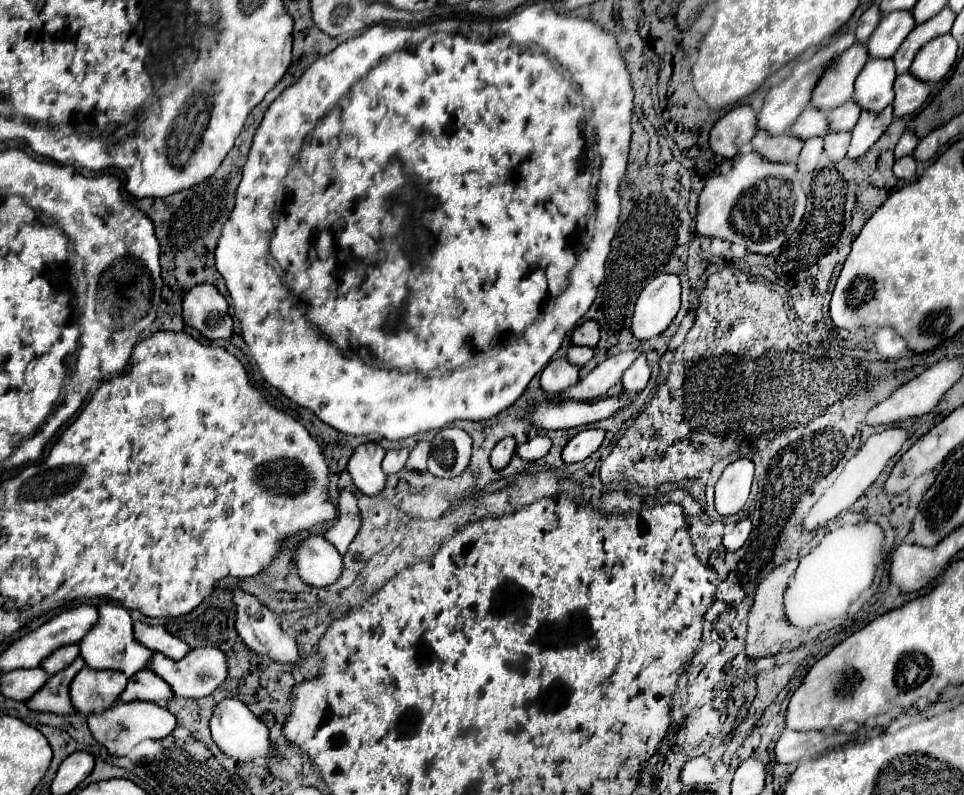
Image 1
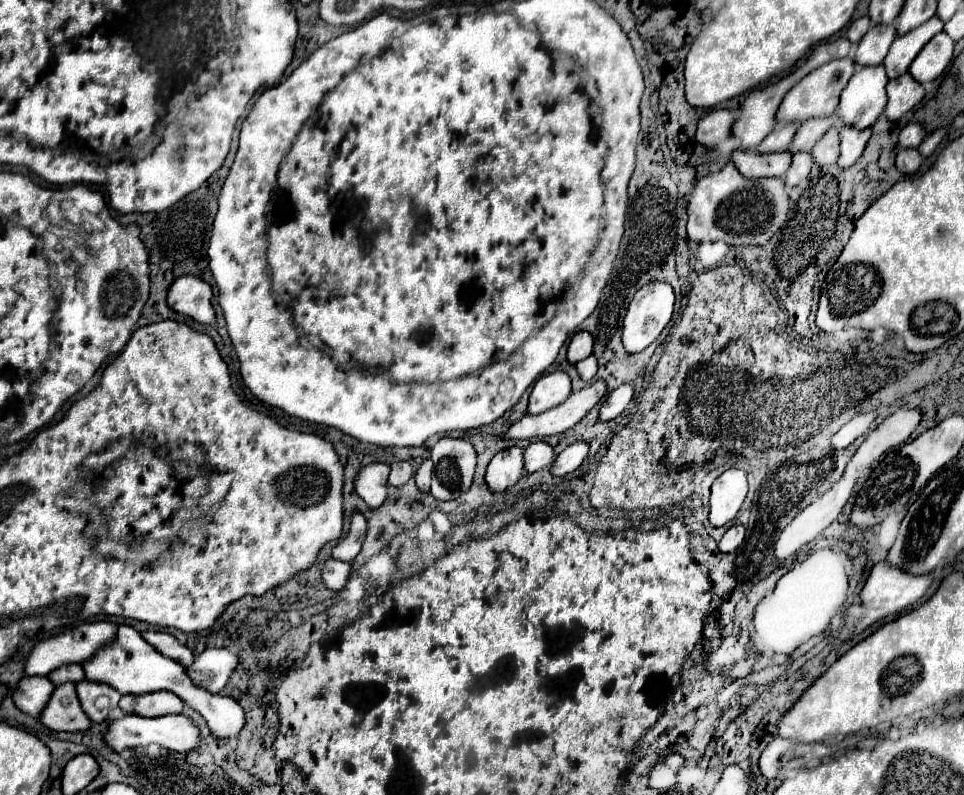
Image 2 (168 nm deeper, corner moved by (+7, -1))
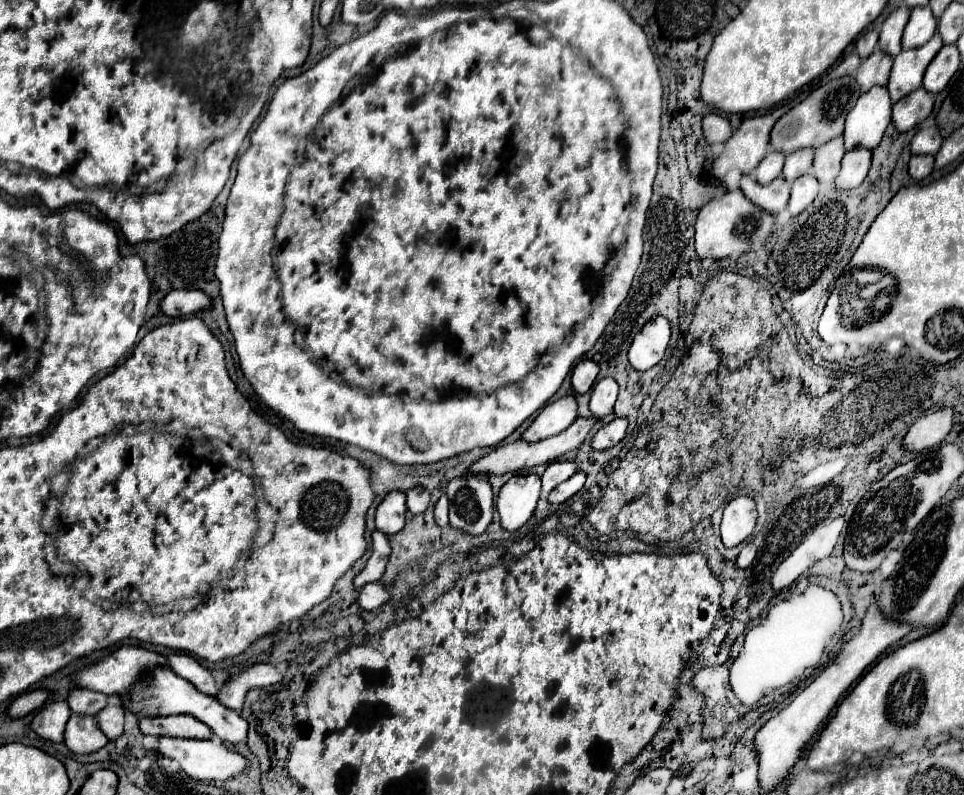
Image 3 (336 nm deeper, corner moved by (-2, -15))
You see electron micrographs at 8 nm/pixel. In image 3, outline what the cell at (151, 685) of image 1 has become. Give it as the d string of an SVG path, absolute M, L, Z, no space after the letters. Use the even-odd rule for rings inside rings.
M192 715L142 717L138 727L144 735L186 737L186 739L210 739L212 737L212 731Z

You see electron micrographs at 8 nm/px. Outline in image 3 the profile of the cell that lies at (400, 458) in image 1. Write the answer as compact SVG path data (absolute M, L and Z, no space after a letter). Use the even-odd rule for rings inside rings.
M412 487L406 491L406 505L412 513L426 511L428 503L430 503L430 493L424 487Z

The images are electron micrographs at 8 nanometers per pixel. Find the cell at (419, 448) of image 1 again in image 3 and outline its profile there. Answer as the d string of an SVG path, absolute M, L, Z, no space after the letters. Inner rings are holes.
M442 495L436 505L434 505L434 519L438 525L446 525L448 523L448 499L446 495Z

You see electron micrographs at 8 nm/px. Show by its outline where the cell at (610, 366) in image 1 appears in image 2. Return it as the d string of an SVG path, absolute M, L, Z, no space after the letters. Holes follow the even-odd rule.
M595 379L587 383L581 391L573 391L569 399L541 415L525 415L517 423L513 423L507 433L503 435L505 439L543 439L549 435L563 433L577 425L605 395L605 383Z

